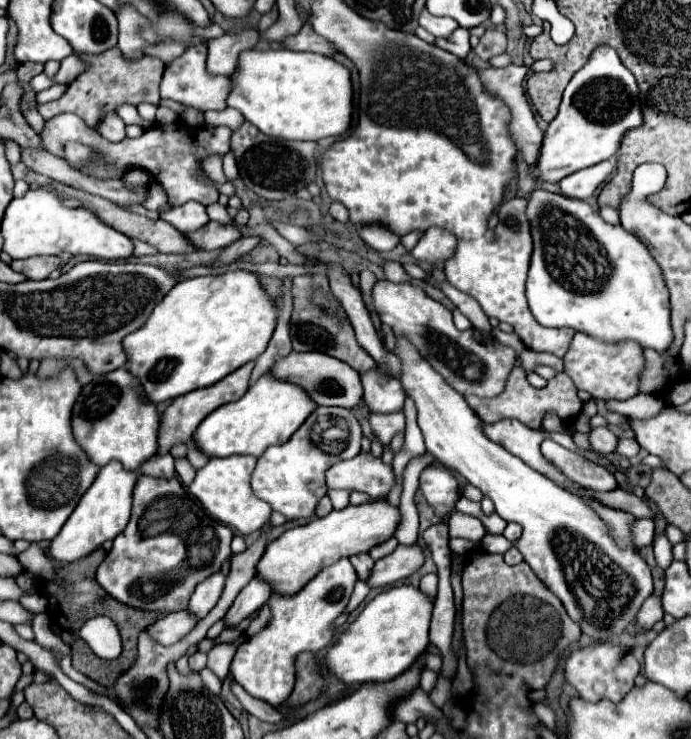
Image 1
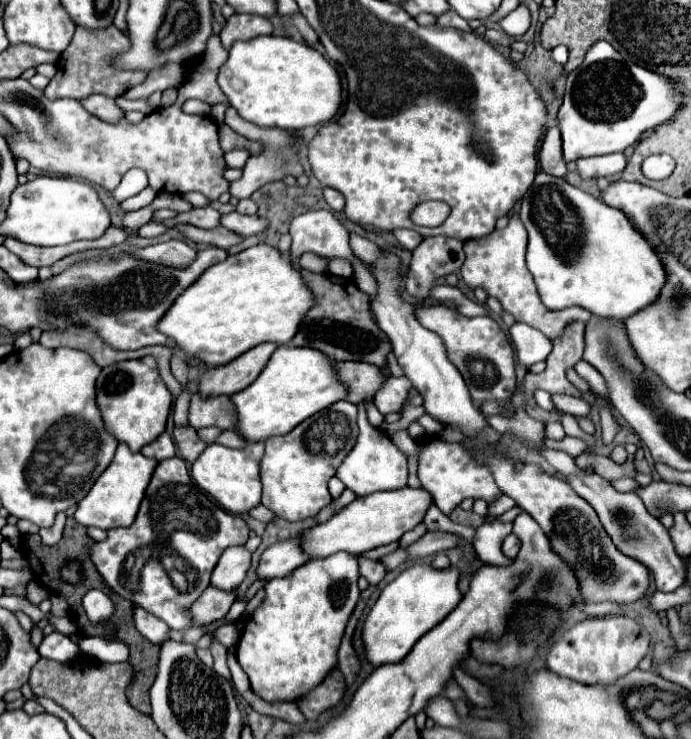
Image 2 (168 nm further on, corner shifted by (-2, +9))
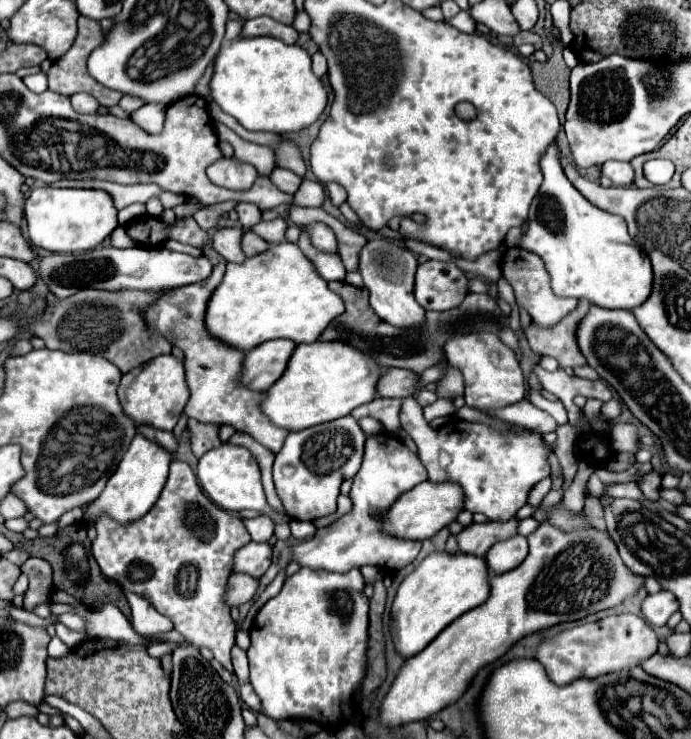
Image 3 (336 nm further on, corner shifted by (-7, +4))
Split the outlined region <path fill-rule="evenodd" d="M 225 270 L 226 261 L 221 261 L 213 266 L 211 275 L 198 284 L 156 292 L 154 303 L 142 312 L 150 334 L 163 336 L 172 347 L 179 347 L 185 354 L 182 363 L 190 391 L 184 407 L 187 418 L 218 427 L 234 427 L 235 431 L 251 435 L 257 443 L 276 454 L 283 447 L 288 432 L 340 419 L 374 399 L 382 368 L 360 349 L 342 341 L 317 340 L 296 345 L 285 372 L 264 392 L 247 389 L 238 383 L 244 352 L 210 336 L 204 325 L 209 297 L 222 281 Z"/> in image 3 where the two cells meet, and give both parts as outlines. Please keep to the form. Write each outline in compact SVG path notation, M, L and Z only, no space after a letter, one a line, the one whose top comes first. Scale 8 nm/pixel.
M221 261L213 266L211 275L198 284L156 292L154 303L144 308L142 316L150 334L163 336L172 347L179 347L185 354L182 363L185 382L190 391L189 400L184 407L186 417L218 427L234 427L235 431L251 435L257 443L276 454L283 447L288 432L269 422L261 411L264 392L247 389L238 383L244 352L225 346L217 338L210 336L204 325L209 297L212 297L213 290L222 281L225 270L226 261Z
M317 340L296 345L285 372L264 391L261 411L269 422L287 432L297 432L340 419L374 399L381 370L360 349L342 341Z

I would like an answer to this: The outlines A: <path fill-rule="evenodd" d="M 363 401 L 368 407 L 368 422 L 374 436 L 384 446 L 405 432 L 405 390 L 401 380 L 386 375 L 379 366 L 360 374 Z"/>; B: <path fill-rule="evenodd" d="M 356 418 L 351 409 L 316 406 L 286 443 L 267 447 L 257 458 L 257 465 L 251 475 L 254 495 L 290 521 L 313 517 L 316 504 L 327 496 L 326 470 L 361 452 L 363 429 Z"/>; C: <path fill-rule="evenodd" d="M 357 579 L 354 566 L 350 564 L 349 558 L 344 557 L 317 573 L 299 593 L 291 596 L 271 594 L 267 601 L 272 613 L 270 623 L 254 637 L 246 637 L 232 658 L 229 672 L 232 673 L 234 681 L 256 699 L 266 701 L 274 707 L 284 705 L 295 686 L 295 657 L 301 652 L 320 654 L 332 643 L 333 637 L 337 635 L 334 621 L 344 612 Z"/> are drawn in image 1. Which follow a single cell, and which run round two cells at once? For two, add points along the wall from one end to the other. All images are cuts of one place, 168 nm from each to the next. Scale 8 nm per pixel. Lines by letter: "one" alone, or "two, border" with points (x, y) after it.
A: two, border (401, 410), (385, 412), (369, 412)
B: one
C: one

